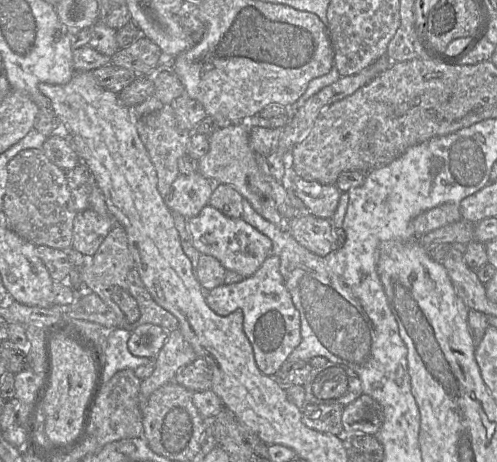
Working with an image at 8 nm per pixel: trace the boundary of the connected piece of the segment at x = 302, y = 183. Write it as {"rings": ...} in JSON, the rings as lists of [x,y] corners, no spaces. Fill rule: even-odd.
{"rings":[[[289,177],[286,183],[303,202],[307,213],[319,218],[331,219],[342,193],[335,184],[323,185],[299,177]]]}

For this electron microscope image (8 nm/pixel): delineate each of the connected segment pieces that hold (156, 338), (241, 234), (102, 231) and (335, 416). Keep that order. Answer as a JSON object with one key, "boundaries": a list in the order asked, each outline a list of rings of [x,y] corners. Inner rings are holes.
{"boundaries":[[[[155,324],[138,326],[128,340],[128,350],[136,357],[155,359],[168,338],[169,332]]],[[[206,205],[201,212],[192,218],[186,219],[194,247],[201,253],[215,257],[226,270],[239,273],[244,278],[252,276],[263,264],[265,259],[271,255],[272,241],[255,227],[241,218],[229,218],[216,208]]],[[[92,208],[77,212],[73,223],[72,248],[84,256],[93,257],[115,224],[111,214],[110,217],[103,217]]],[[[305,403],[302,408],[302,422],[310,429],[340,436],[343,432],[342,413],[344,407],[340,404]]]]}

